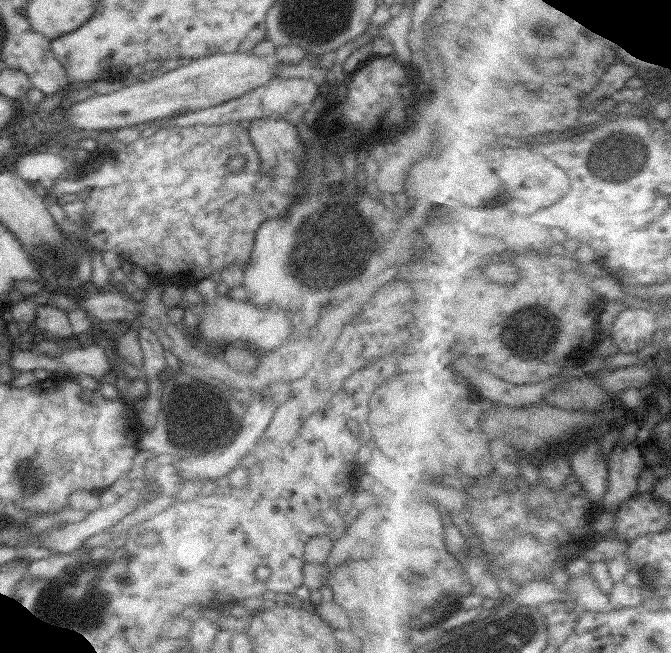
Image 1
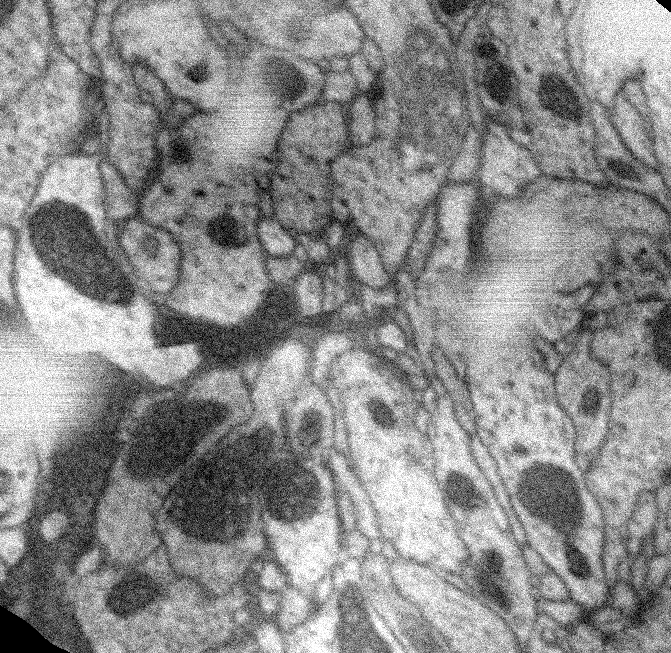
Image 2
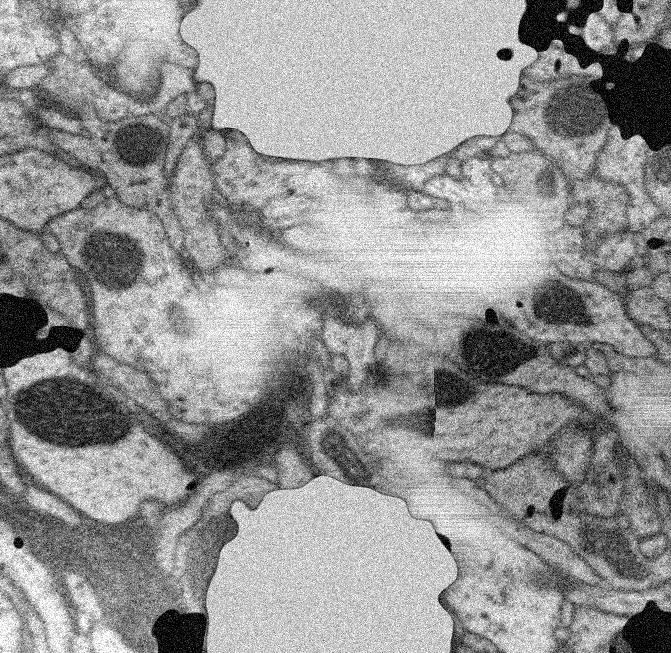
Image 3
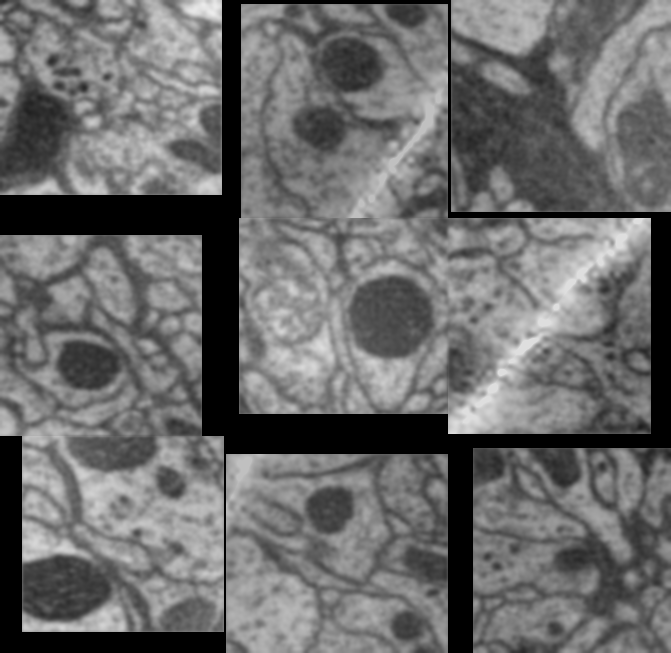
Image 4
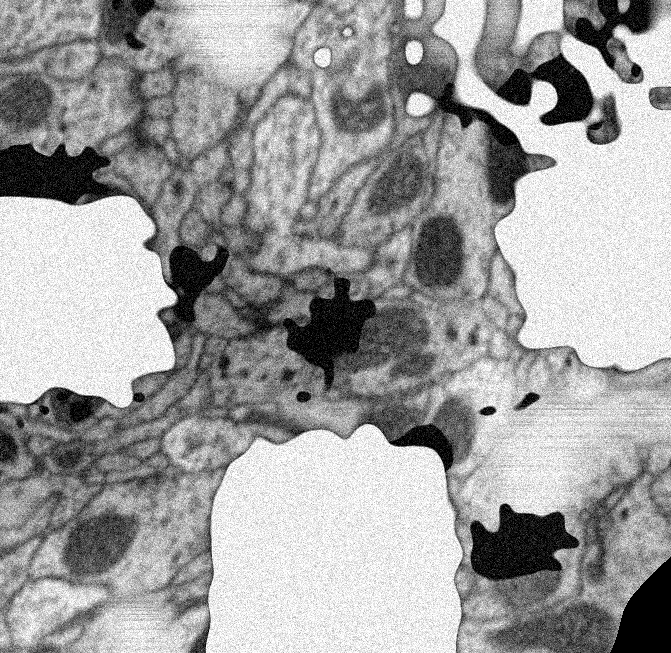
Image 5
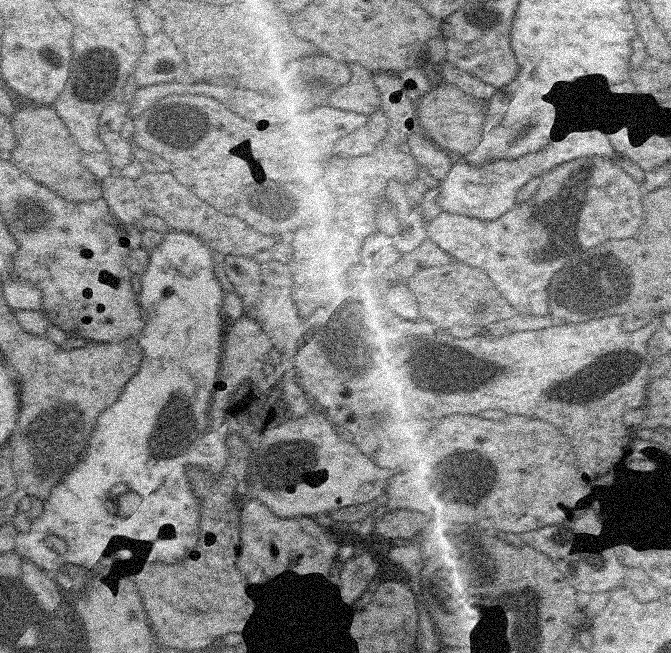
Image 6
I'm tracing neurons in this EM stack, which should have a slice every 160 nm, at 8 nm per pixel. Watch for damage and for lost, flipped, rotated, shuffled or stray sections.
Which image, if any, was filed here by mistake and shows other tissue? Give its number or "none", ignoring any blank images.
1

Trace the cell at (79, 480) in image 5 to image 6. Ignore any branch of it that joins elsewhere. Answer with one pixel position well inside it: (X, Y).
(43, 149)

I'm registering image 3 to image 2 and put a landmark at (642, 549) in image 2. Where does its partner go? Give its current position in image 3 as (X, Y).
(666, 298)

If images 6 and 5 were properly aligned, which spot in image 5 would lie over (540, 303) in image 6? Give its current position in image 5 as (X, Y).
(404, 135)

